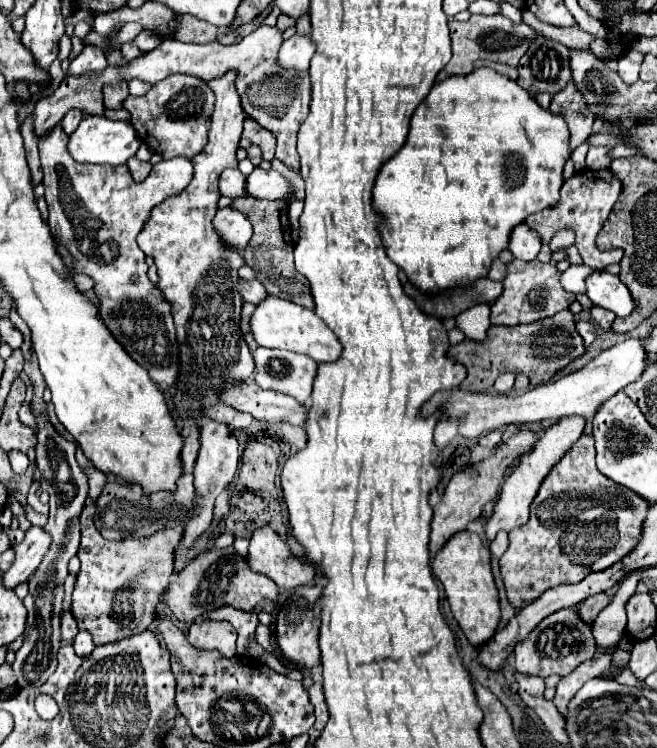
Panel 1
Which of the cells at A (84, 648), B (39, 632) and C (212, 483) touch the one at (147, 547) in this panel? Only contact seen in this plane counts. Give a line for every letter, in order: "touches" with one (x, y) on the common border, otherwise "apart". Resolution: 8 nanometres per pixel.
A: touches (90, 635)
B: touches (79, 526)
C: touches (182, 536)

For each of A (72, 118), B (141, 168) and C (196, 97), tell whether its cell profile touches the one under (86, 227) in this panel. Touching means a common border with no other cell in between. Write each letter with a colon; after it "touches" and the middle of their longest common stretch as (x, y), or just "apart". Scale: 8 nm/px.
A: touches (63, 129)
B: touches (134, 178)
C: touches (177, 157)

